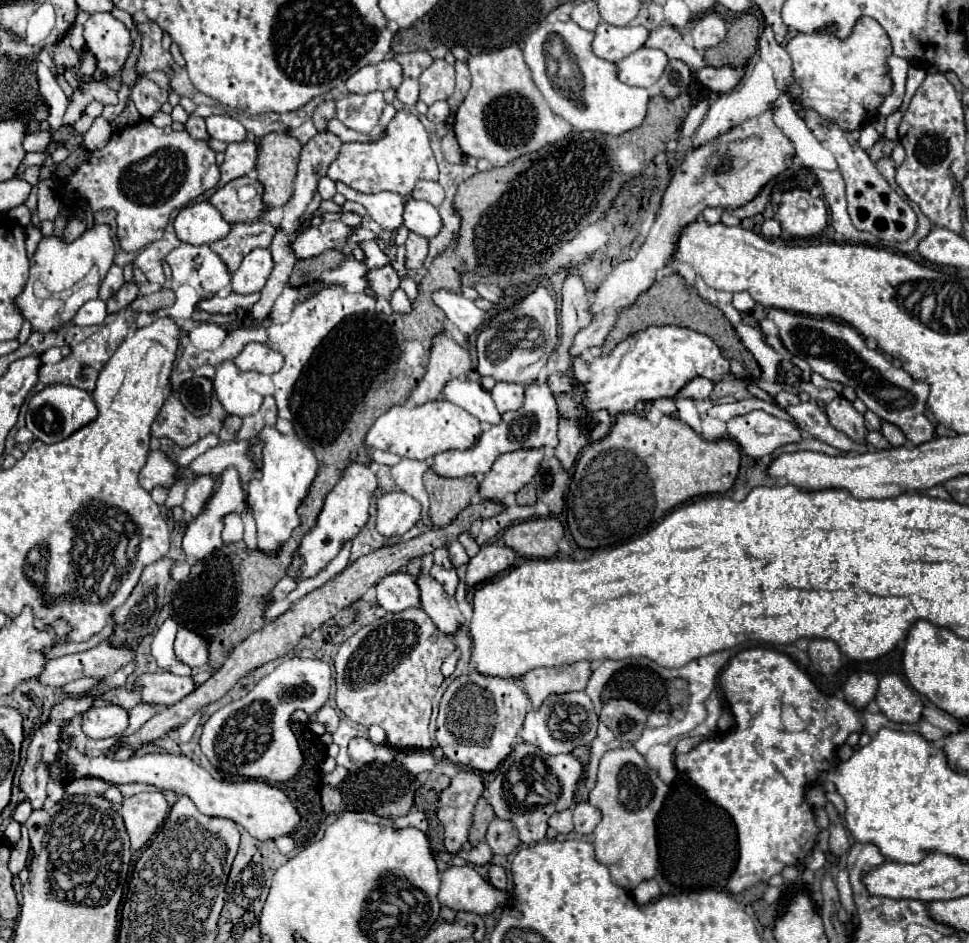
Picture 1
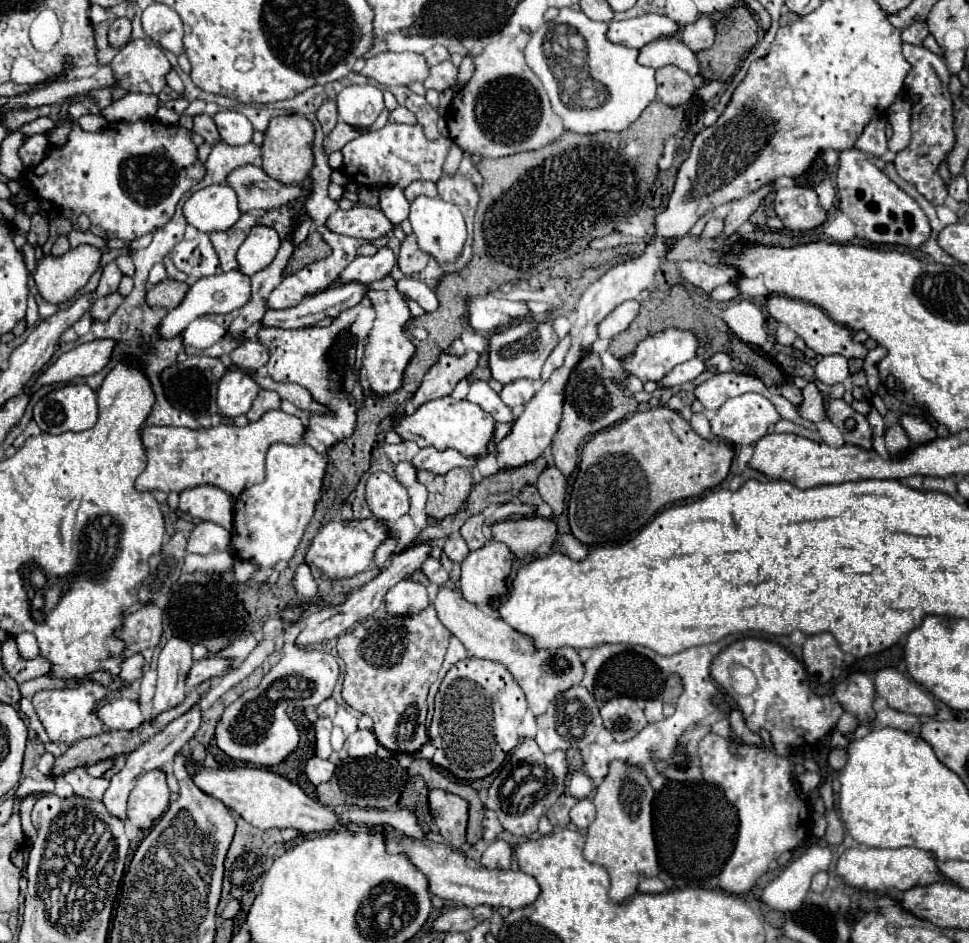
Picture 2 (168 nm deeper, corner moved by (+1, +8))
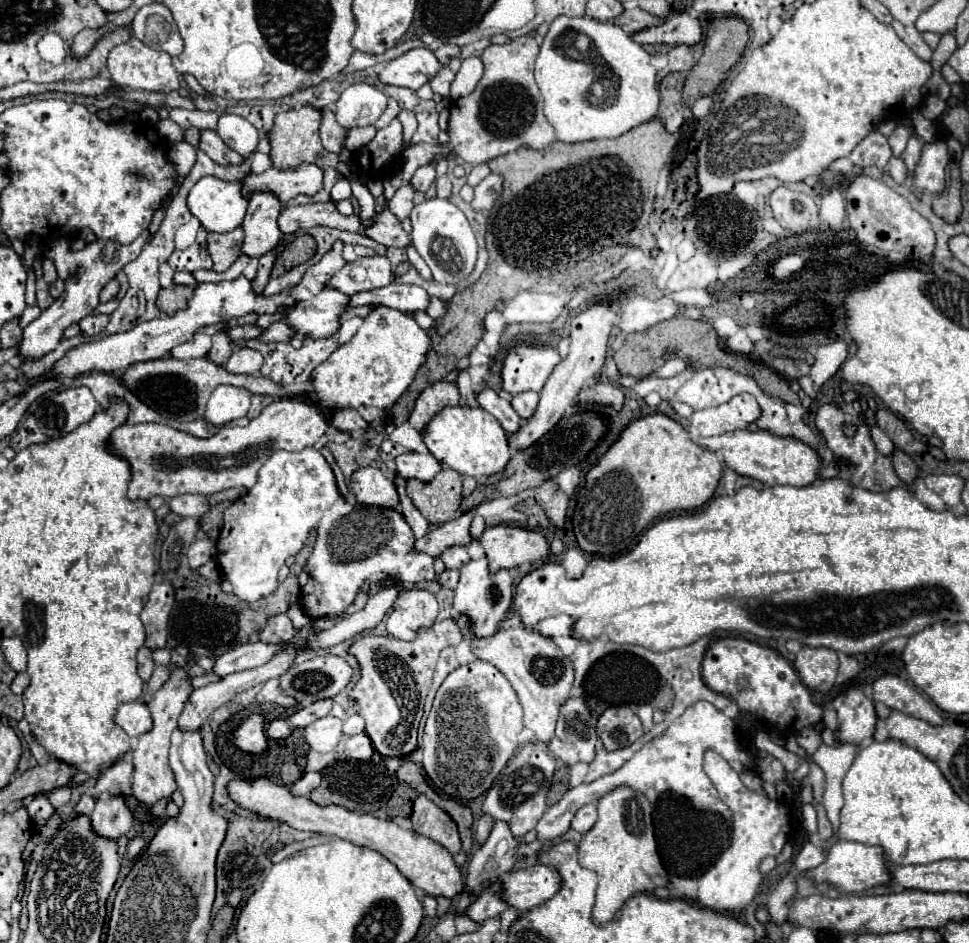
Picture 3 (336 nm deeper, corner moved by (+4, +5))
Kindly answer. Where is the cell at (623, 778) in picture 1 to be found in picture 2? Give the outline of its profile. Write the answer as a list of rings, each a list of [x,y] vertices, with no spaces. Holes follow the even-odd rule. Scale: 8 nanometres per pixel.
[[[619,759],[611,761],[609,773],[597,787],[593,803],[597,807],[597,817],[587,829],[587,843],[583,855],[587,861],[603,865],[611,877],[609,897],[613,901],[625,901],[637,893],[637,883],[645,877],[655,877],[661,871],[653,839],[653,817],[651,803],[655,791],[641,767],[623,763]]]

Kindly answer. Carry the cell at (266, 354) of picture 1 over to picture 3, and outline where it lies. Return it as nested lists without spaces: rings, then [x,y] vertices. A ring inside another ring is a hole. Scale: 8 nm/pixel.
[[[240,348],[234,350],[230,360],[226,362],[226,370],[234,372],[234,374],[254,374],[262,368],[262,354],[258,350],[250,350],[250,348]]]

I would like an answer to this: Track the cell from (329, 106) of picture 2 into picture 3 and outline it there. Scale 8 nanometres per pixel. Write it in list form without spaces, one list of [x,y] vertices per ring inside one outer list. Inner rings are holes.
[[[324,110],[324,114],[322,114],[320,138],[322,138],[322,146],[324,146],[328,152],[340,152],[340,150],[344,148],[346,130],[336,122],[332,110]]]

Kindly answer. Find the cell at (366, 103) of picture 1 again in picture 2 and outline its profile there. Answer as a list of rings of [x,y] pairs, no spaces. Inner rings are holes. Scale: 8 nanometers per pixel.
[[[371,83],[345,87],[337,95],[339,117],[349,125],[371,127],[383,107],[385,105],[383,105],[381,89]]]

